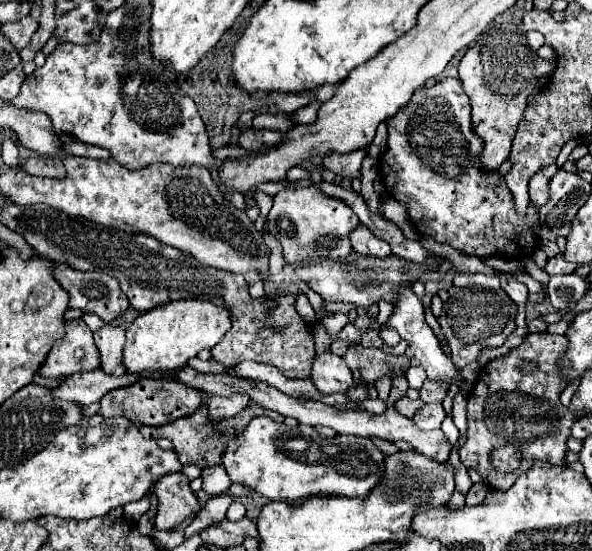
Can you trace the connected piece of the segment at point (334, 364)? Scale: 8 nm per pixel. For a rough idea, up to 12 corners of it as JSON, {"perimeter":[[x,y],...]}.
{"perimeter":[[331,352],[315,358],[311,380],[323,394],[355,386],[347,362]]}

